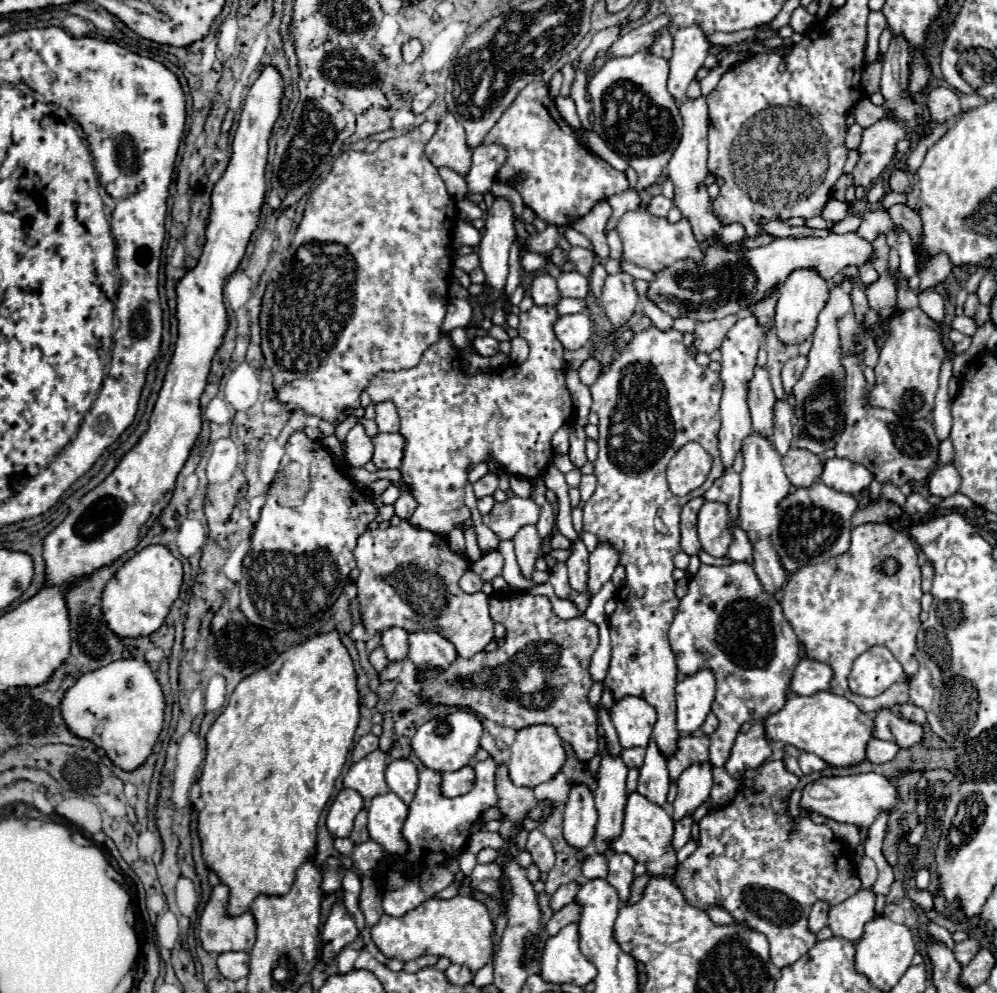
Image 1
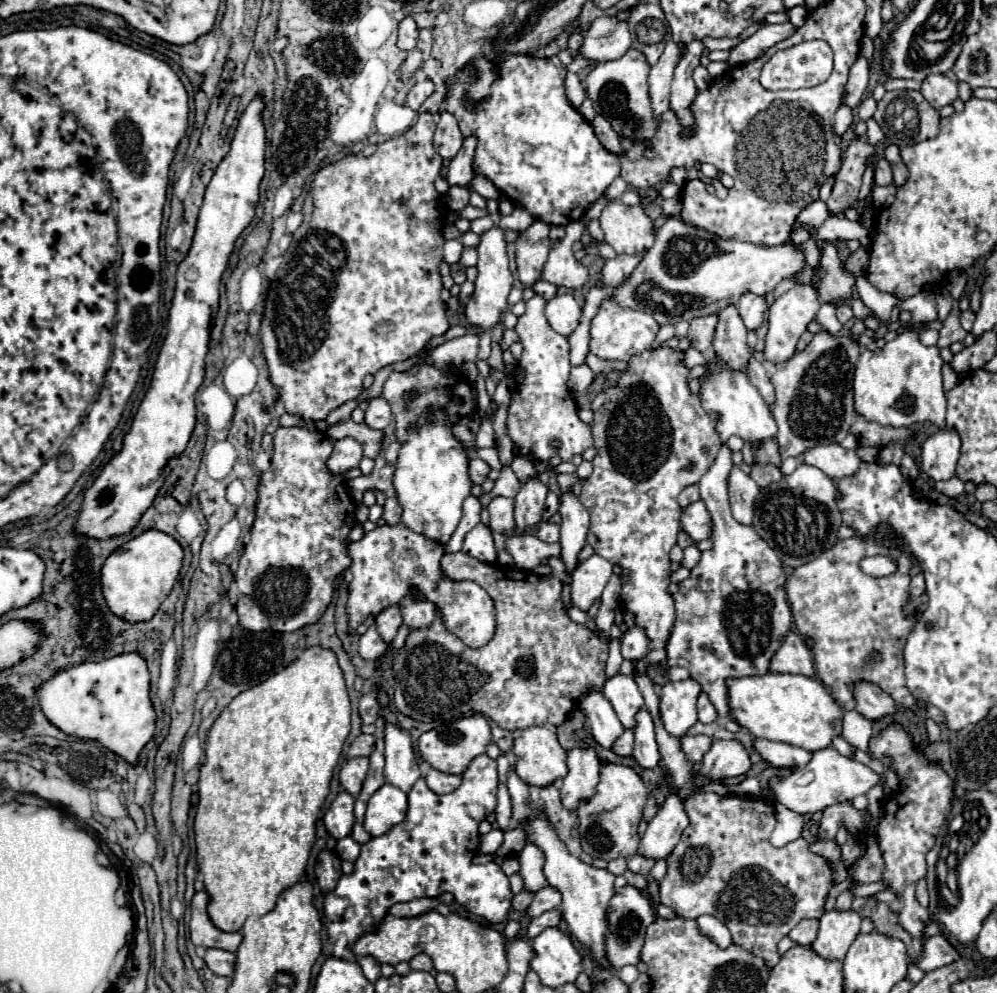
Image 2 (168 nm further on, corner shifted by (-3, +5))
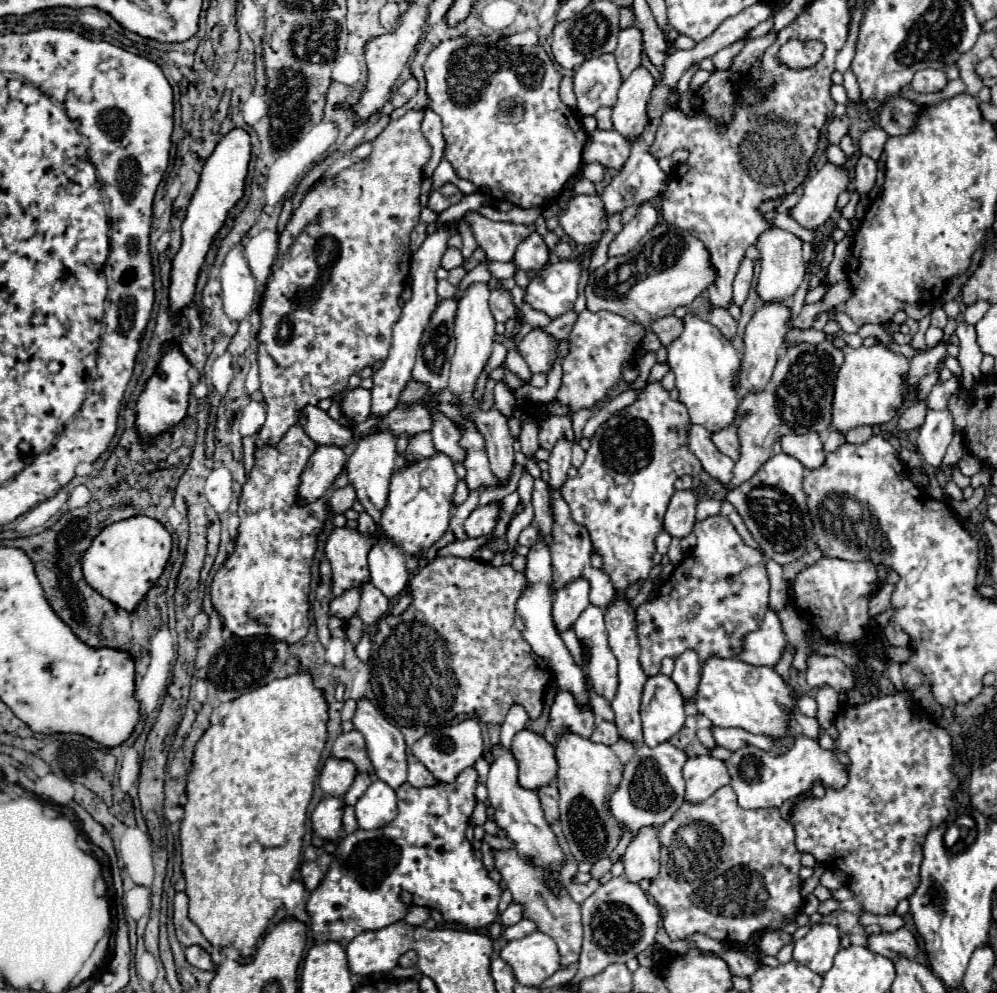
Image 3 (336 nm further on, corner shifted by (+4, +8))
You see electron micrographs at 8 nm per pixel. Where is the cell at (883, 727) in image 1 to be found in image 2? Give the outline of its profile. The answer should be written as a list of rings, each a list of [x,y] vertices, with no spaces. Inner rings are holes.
[[[857,683],[855,699],[857,699],[857,713],[863,715],[867,721],[877,721],[883,719],[885,715],[897,713],[897,703],[871,683]]]

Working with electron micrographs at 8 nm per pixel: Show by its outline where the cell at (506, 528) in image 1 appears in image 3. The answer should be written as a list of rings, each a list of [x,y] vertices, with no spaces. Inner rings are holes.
[[[494,504],[488,506],[478,506],[464,522],[464,530],[468,534],[468,538],[480,538],[486,536],[494,530],[498,520],[498,508]]]

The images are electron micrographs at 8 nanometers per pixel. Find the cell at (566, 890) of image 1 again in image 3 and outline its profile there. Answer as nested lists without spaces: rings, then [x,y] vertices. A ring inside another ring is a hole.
[[[510,904],[510,906],[502,912],[502,916],[500,916],[498,920],[500,920],[502,926],[512,926],[512,924],[516,924],[516,922],[520,920],[520,916],[522,916],[522,908],[518,908],[518,904]]]

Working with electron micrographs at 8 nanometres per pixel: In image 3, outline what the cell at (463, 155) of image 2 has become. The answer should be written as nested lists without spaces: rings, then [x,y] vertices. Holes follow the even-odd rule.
[[[444,184],[442,188],[434,190],[430,194],[430,200],[428,200],[428,208],[434,210],[434,212],[442,212],[446,208],[450,208],[452,204],[460,202],[464,198],[464,194],[454,186],[454,184]]]

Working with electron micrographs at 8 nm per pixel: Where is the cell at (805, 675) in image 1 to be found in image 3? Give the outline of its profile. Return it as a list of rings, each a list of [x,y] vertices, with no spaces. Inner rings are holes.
[[[768,610],[758,628],[742,638],[742,650],[736,654],[736,658],[754,666],[774,666],[780,660],[786,644],[788,640],[778,616]]]

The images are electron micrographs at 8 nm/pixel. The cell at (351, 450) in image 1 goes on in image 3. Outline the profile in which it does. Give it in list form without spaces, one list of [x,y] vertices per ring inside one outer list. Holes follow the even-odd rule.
[[[318,446],[300,476],[302,482],[298,486],[296,502],[300,506],[306,506],[306,504],[312,504],[318,498],[322,498],[326,494],[326,490],[332,486],[334,478],[338,474],[342,474],[344,464],[346,464],[346,456],[344,456],[342,448]]]

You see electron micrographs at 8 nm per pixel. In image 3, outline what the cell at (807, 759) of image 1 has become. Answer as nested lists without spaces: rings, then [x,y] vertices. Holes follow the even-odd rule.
[[[712,728],[712,736],[718,746],[728,748],[732,752],[742,748],[742,744],[754,744],[756,748],[766,748],[766,750],[772,748],[772,740],[768,736],[750,734],[742,728]]]

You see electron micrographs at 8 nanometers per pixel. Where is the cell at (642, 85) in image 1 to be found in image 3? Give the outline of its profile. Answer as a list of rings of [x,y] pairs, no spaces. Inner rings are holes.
[[[612,54],[586,60],[574,72],[574,94],[578,100],[578,110],[588,116],[596,114],[600,106],[612,108],[620,84],[620,72]]]

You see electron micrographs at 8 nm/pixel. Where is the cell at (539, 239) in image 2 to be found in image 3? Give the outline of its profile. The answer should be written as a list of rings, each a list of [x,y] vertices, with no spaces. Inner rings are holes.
[[[468,210],[464,214],[464,220],[472,230],[478,248],[482,248],[488,258],[500,262],[512,262],[518,240],[522,240],[526,232],[532,232],[532,226],[494,222],[482,216],[478,210]]]

